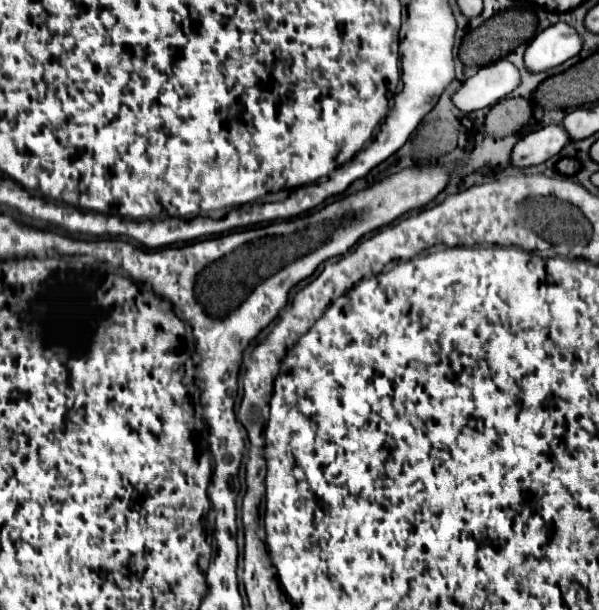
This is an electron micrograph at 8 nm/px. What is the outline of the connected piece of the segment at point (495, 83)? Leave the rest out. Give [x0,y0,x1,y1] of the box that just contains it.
[452,60,520,112]

